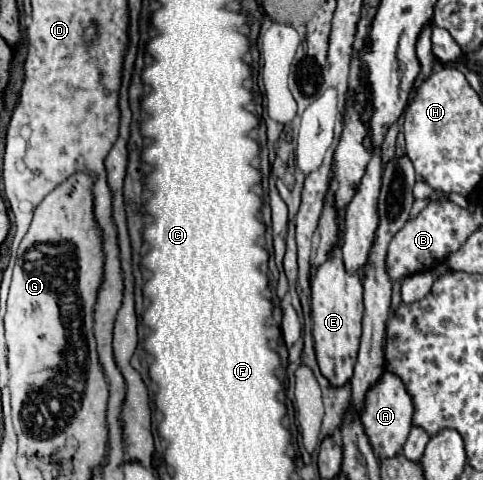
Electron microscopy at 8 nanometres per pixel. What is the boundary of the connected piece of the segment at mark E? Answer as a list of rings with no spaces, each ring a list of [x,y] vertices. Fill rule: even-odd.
[[[341,257],[327,259],[315,273],[311,283],[311,319],[315,355],[323,377],[333,387],[343,387],[353,377],[357,363],[357,351],[361,341],[361,317],[363,317],[363,285],[359,275],[349,275]]]

